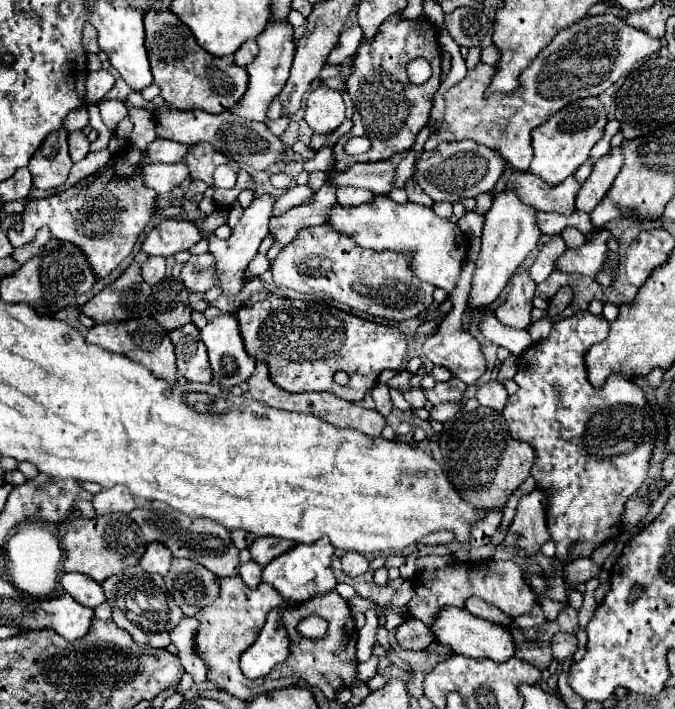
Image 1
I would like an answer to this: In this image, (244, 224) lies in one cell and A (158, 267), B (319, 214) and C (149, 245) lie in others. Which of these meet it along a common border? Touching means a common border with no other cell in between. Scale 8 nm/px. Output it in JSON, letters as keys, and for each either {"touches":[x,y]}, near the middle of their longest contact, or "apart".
{"A":"apart","B":{"touches":[269,224]},"C":{"touches":[197,229]}}

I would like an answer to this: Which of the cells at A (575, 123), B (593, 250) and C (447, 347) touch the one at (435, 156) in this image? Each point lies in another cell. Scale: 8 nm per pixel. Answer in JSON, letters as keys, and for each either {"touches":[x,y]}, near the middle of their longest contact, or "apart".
{"A":"apart","B":"apart","C":"apart"}

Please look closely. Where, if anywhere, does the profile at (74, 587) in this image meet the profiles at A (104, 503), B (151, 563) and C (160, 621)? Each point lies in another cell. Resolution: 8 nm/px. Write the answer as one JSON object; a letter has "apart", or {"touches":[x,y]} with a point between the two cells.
{"A":"apart","B":"apart","C":{"touches":[103,592]}}

